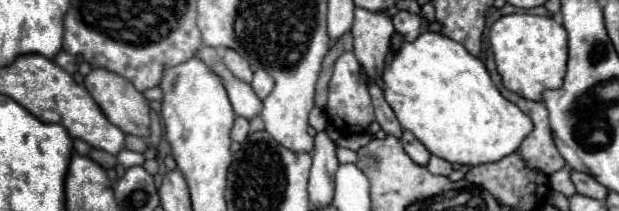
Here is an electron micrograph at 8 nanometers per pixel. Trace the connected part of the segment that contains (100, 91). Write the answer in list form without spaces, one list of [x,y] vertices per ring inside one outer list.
[[[94,68],[84,78],[84,86],[90,92],[90,96],[96,100],[96,104],[102,108],[106,118],[114,126],[118,126],[124,134],[132,134],[132,136],[140,136],[140,138],[150,136],[150,106],[148,106],[146,98],[142,96],[142,92],[138,92],[126,78],[122,78],[114,72],[108,72],[104,68]]]

